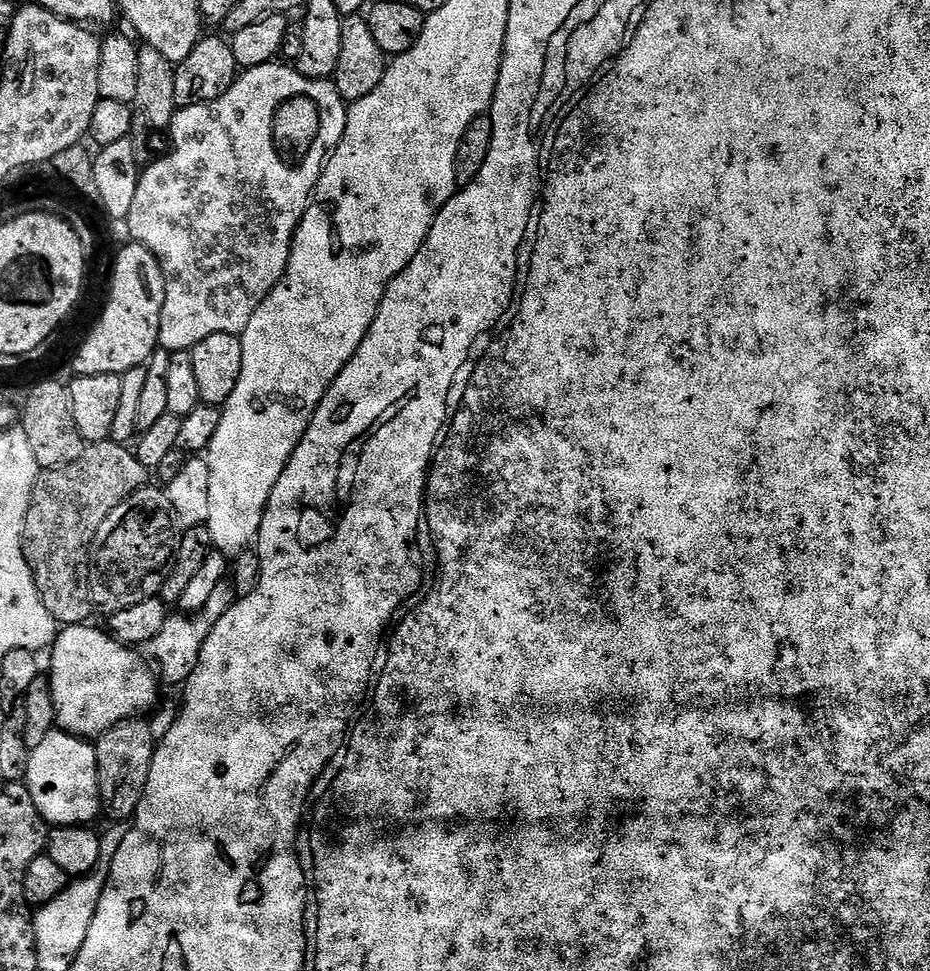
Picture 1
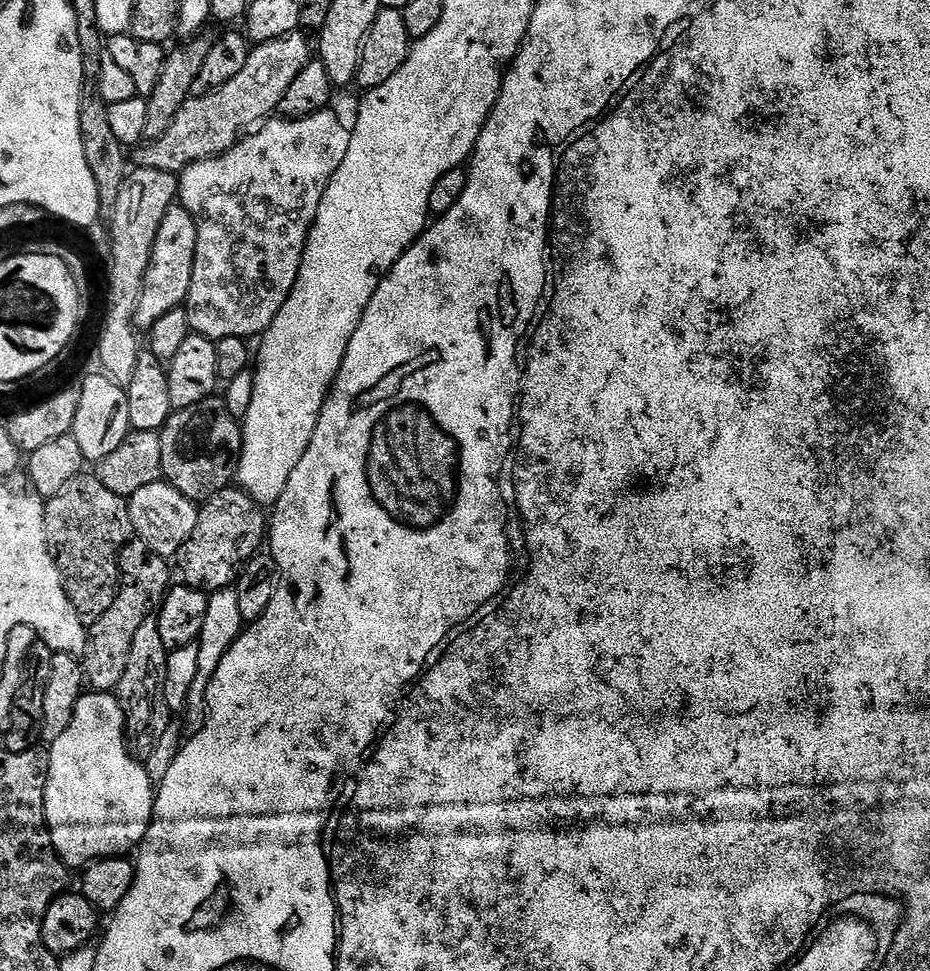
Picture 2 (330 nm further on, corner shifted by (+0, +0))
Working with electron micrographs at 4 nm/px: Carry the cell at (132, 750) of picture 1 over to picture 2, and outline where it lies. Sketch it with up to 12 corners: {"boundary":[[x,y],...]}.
{"boundary":[[156,618],[134,634],[114,691],[128,746],[147,758],[170,732],[169,648]]}

